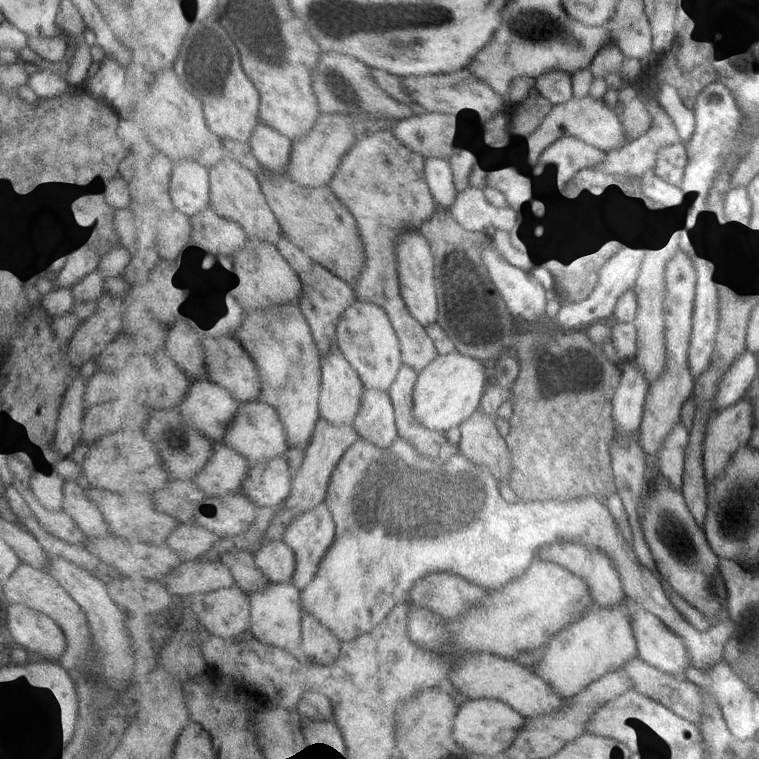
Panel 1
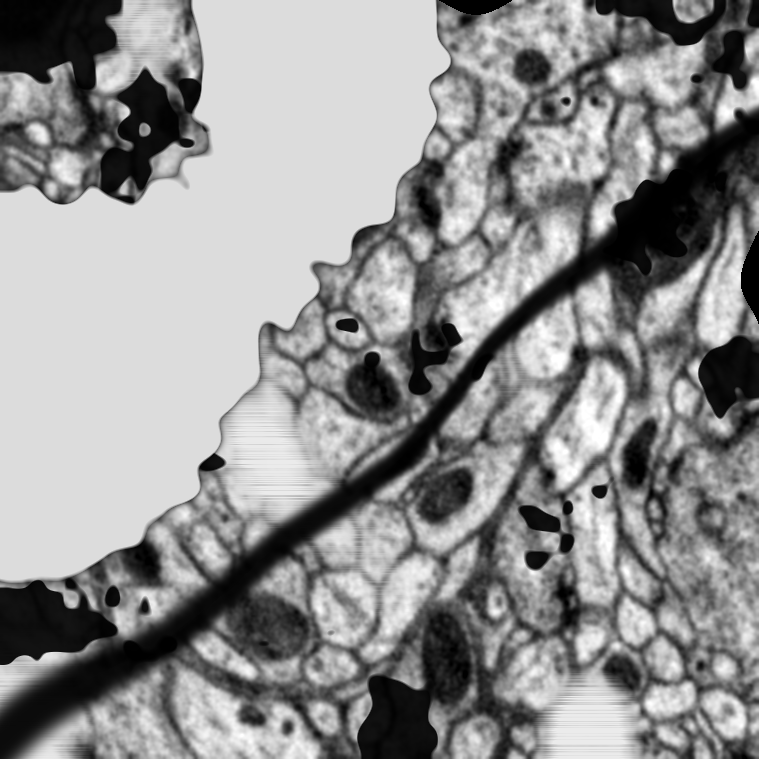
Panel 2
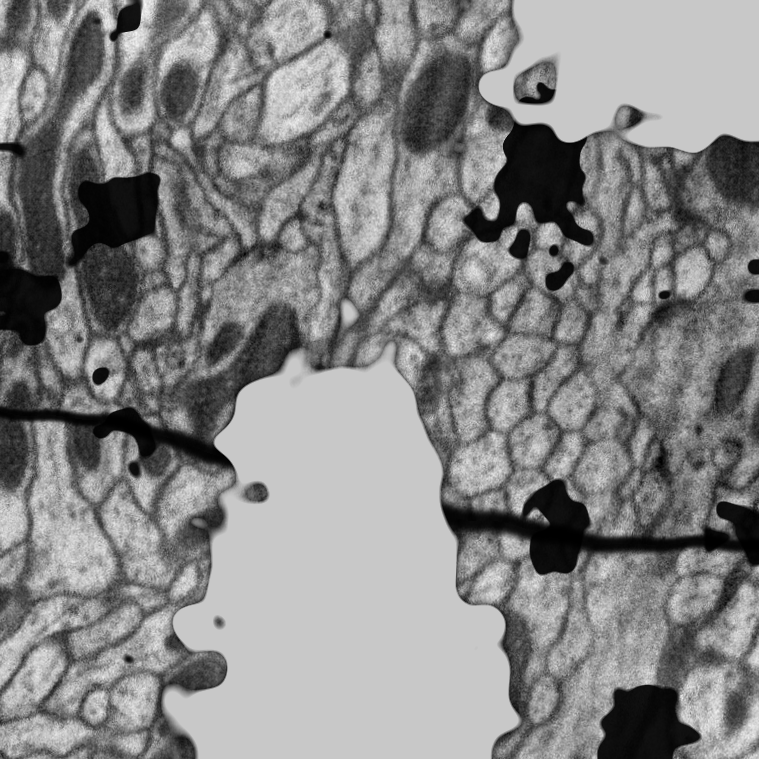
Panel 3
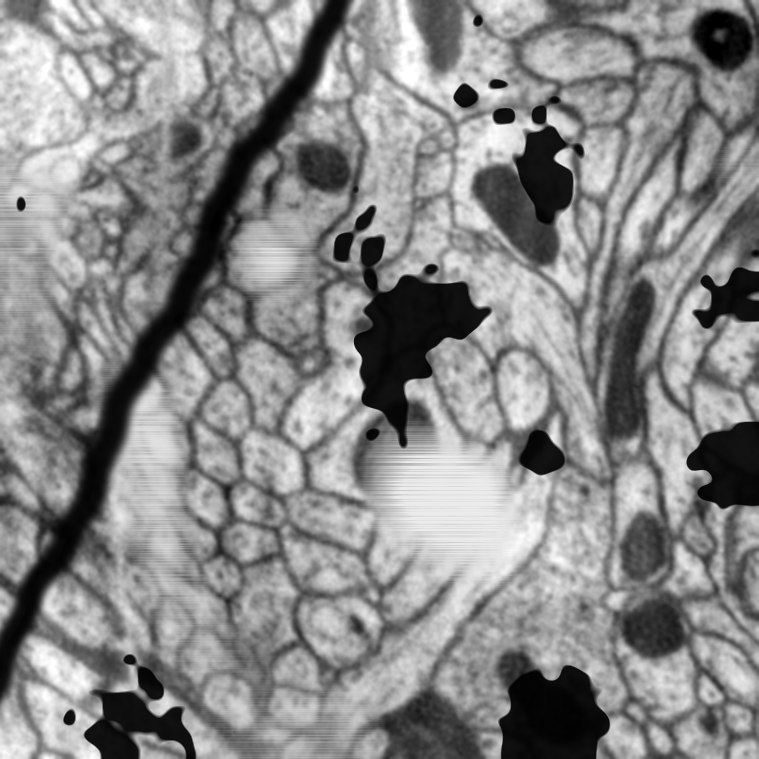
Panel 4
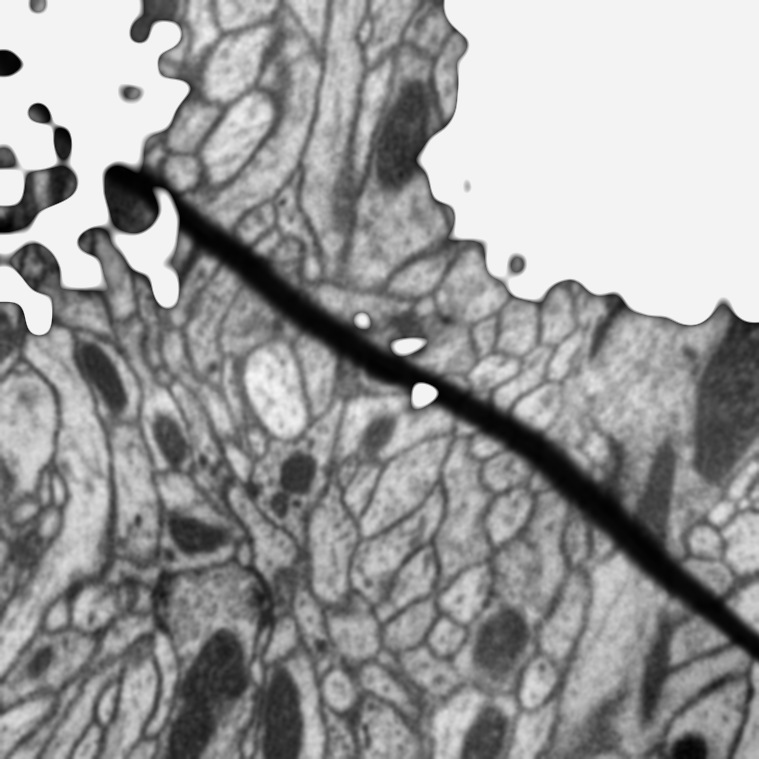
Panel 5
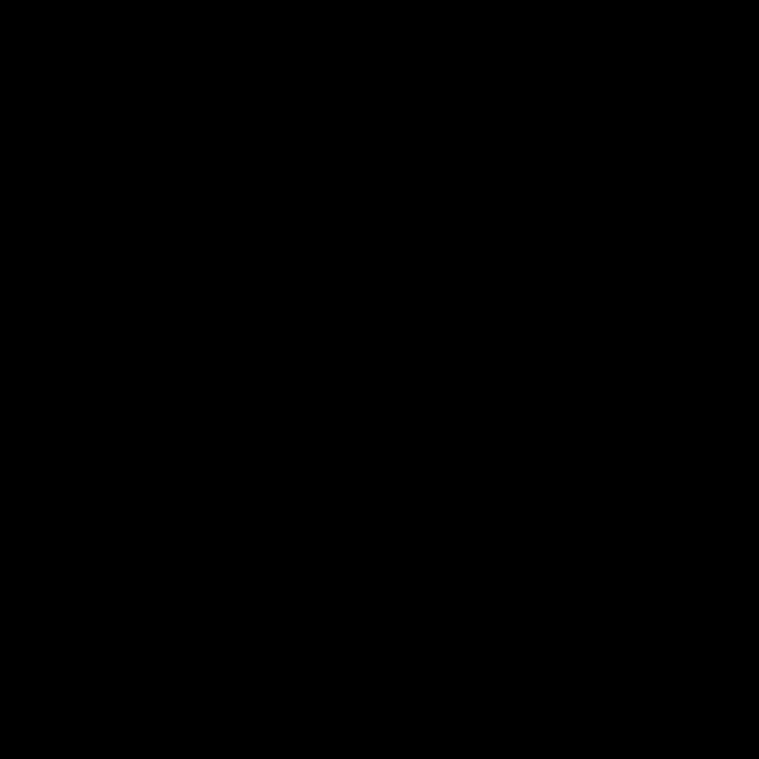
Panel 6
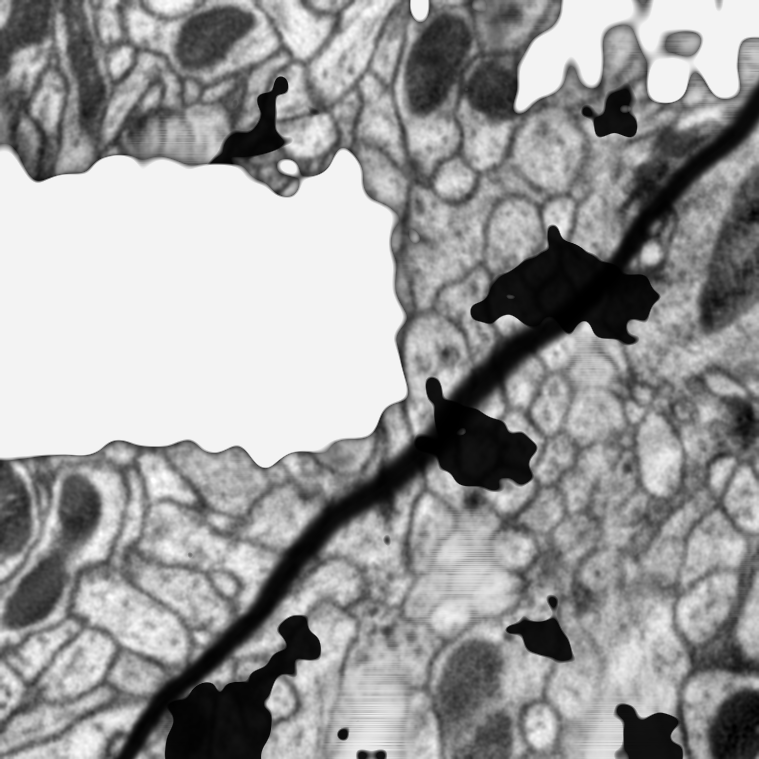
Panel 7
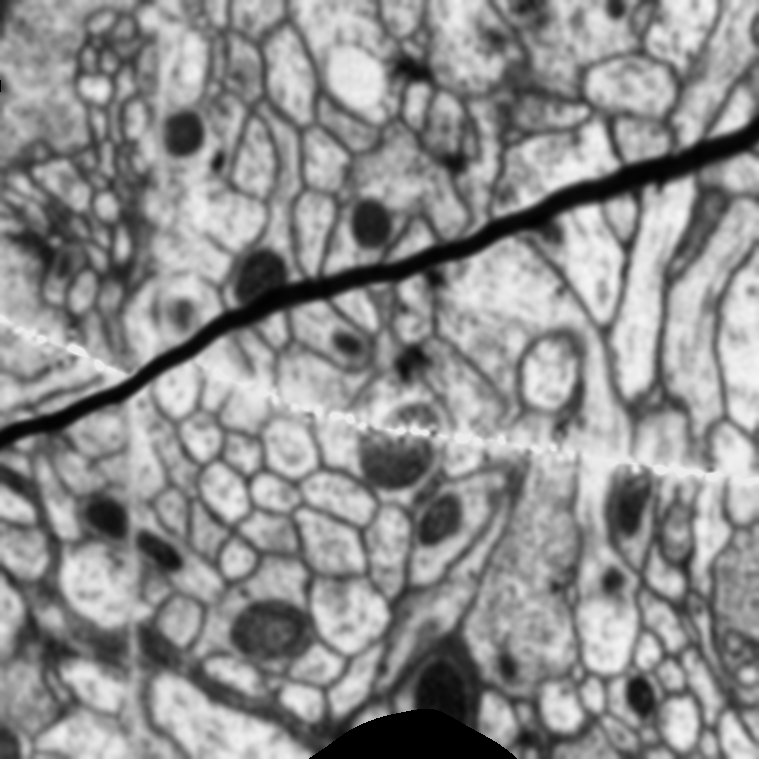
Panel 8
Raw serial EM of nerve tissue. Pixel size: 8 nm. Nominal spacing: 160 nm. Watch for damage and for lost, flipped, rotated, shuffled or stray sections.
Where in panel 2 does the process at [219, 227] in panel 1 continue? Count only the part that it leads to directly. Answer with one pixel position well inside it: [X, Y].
[289, 377]

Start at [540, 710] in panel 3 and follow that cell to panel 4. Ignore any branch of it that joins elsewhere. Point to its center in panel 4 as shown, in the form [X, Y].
[230, 700]

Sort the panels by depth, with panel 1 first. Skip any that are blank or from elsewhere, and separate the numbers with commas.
1, 7, 3, 5, 4, 8, 2

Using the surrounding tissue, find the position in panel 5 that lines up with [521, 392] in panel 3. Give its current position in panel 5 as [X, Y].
[494, 395]

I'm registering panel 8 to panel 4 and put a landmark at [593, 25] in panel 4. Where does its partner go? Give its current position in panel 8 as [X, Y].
[607, 60]

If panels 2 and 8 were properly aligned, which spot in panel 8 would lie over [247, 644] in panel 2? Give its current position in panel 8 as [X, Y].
[256, 657]

